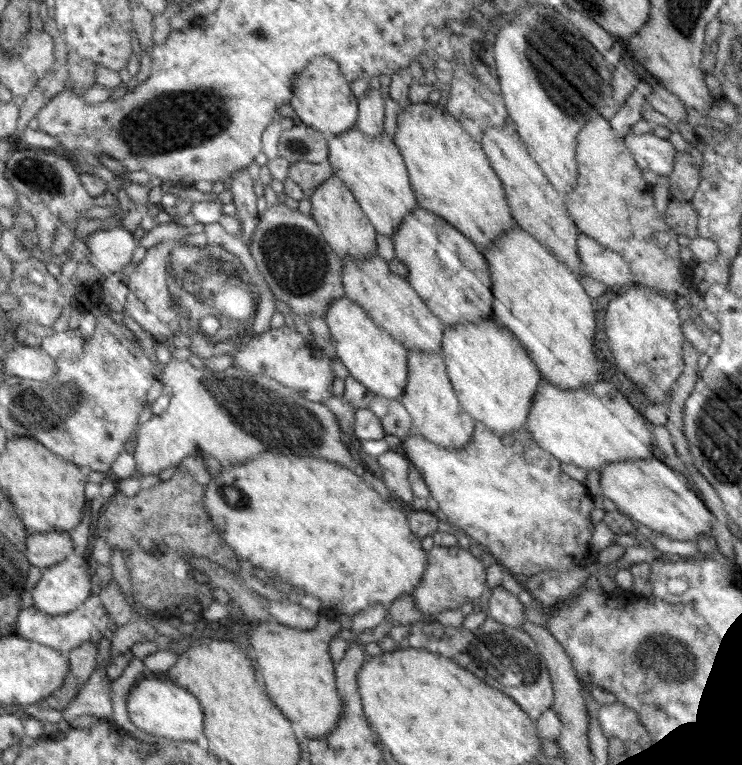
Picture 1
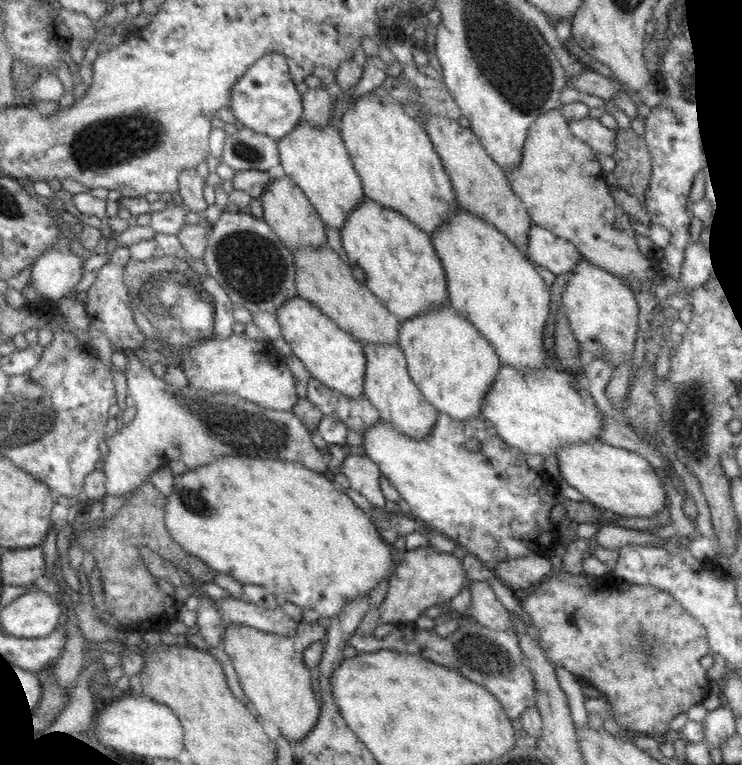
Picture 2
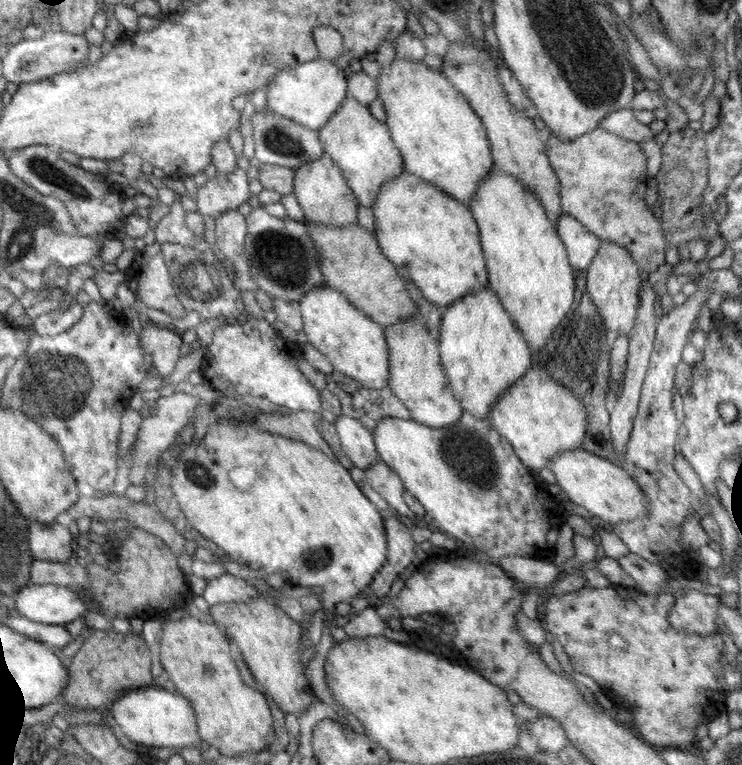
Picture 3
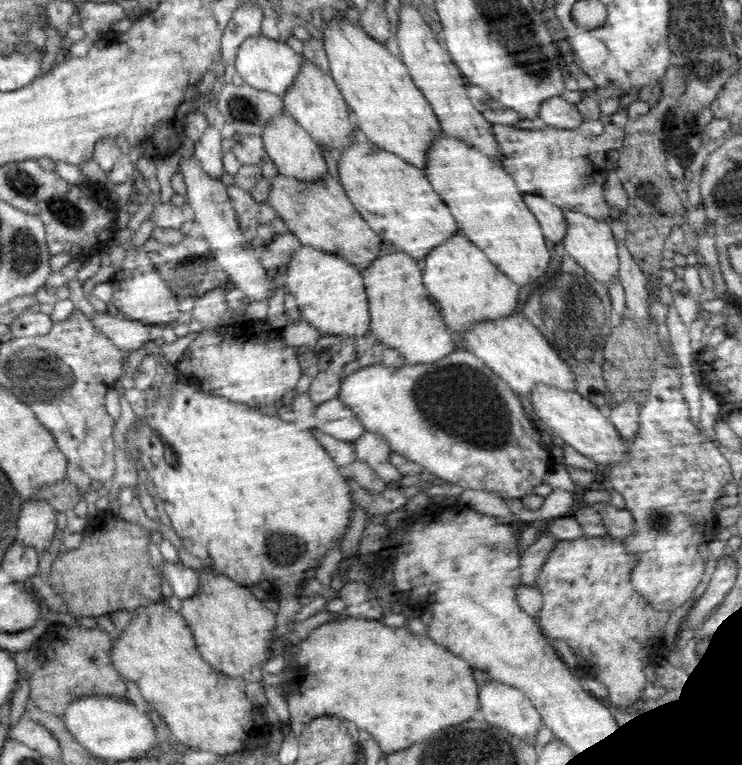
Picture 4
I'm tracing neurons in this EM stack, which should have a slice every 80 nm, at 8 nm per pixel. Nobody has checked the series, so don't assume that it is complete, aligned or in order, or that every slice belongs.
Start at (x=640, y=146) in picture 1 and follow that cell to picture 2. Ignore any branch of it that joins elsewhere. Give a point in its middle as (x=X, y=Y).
(x=601, y=140)

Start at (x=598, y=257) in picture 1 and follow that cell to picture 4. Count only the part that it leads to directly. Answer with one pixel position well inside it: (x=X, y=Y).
(x=551, y=220)

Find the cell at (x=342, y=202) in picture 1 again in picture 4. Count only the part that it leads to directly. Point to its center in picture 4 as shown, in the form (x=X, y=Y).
(x=295, y=152)

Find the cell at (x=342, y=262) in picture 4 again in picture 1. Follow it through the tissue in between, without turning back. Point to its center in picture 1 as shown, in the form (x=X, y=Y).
(x=372, y=358)

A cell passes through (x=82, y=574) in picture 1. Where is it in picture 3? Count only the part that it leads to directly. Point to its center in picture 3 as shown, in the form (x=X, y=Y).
(x=57, y=605)

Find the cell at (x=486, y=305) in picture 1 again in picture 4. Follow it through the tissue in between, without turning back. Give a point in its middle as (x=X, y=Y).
(x=392, y=194)

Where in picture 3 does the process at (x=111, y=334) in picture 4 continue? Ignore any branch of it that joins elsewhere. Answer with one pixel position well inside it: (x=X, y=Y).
(x=167, y=347)

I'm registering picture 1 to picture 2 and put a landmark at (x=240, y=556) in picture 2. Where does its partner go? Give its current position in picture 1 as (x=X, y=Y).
(x=266, y=546)

